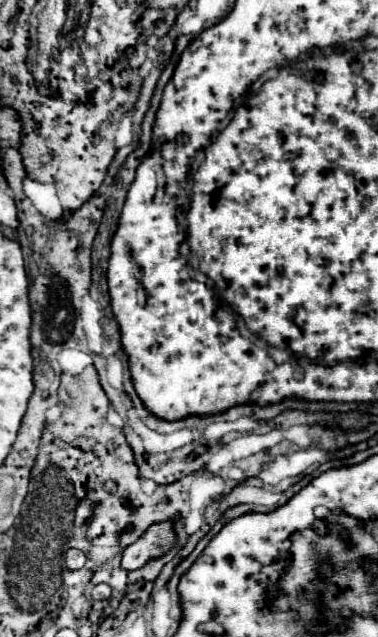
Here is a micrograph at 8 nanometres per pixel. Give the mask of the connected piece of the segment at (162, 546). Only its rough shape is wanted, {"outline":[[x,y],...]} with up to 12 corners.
{"outline":[[171,522],[153,524],[125,548],[121,565],[137,570],[165,554],[177,536]]}

